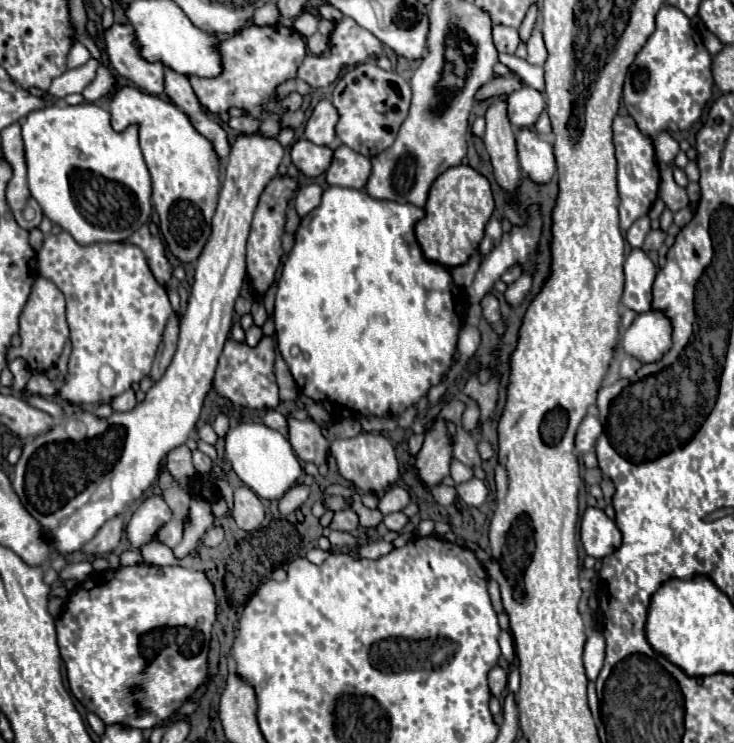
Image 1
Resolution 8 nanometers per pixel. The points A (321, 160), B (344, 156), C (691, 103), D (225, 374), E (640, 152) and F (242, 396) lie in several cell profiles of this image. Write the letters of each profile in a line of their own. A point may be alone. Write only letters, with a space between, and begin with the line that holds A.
A
B
C
D F
E

